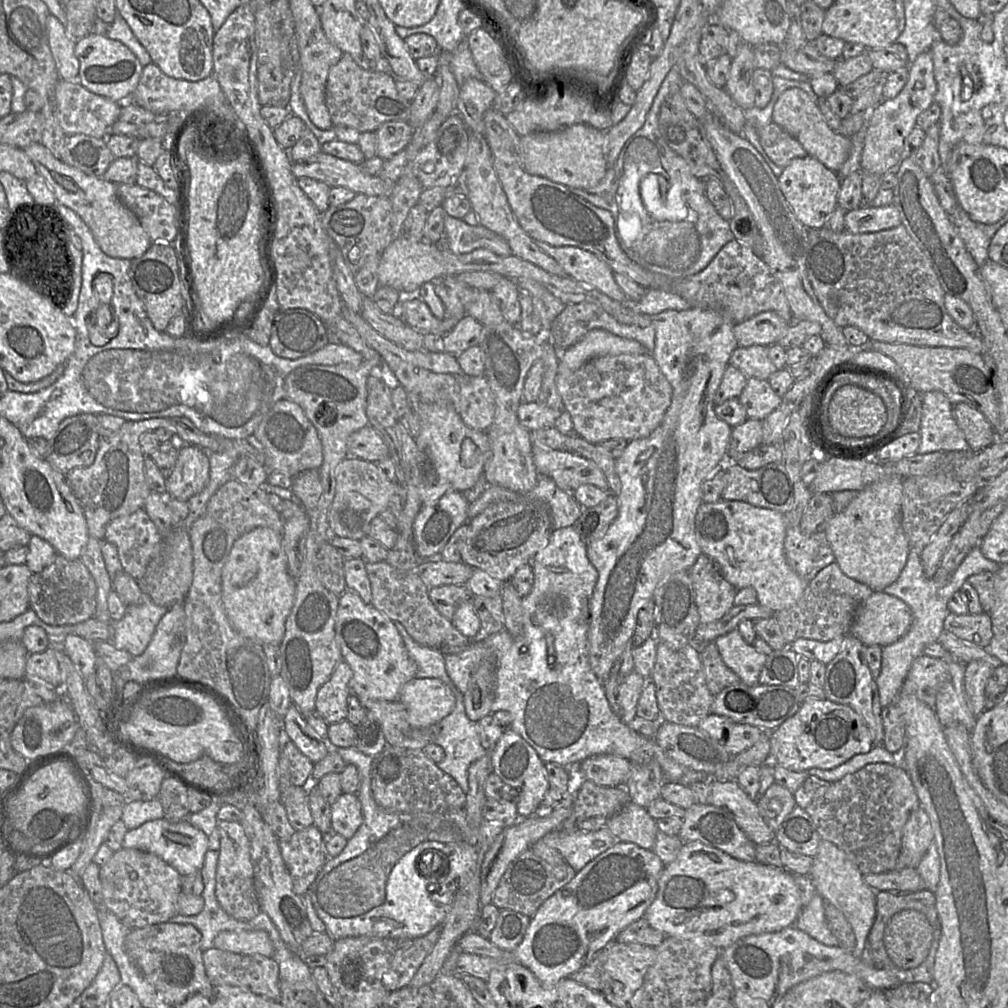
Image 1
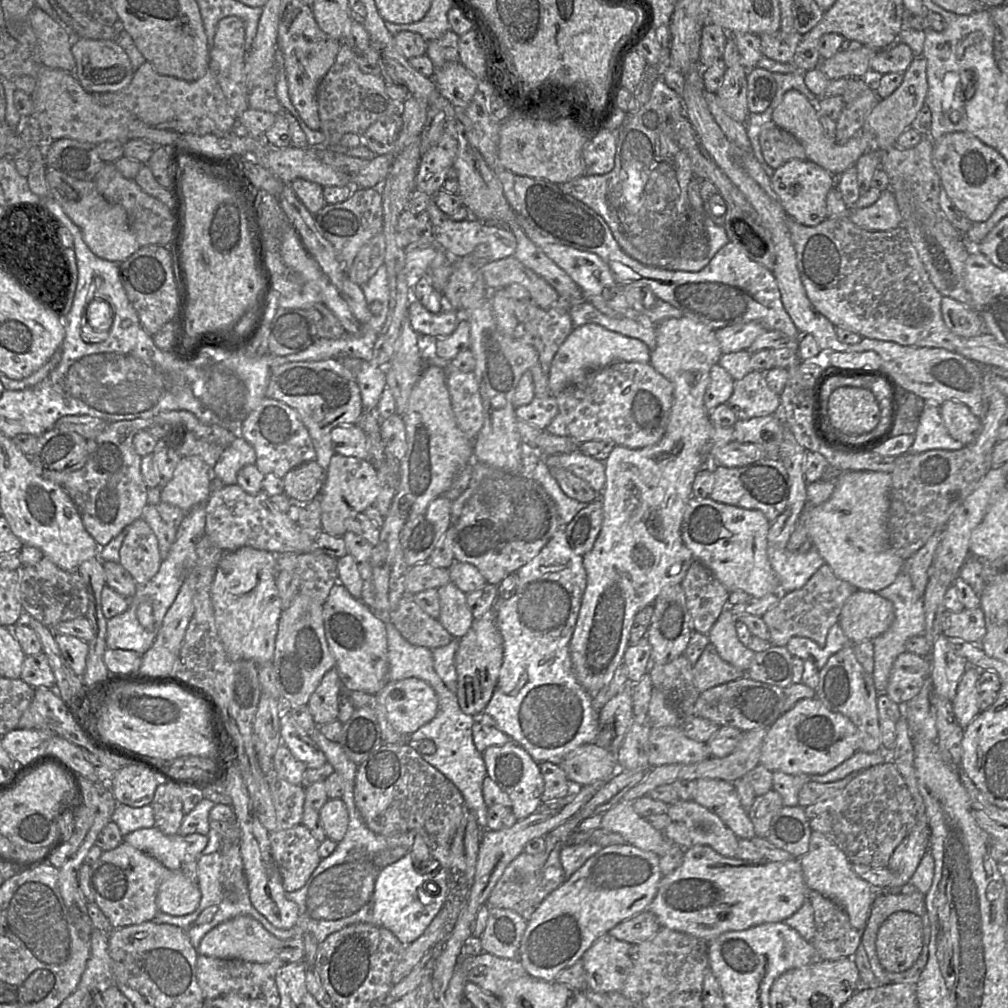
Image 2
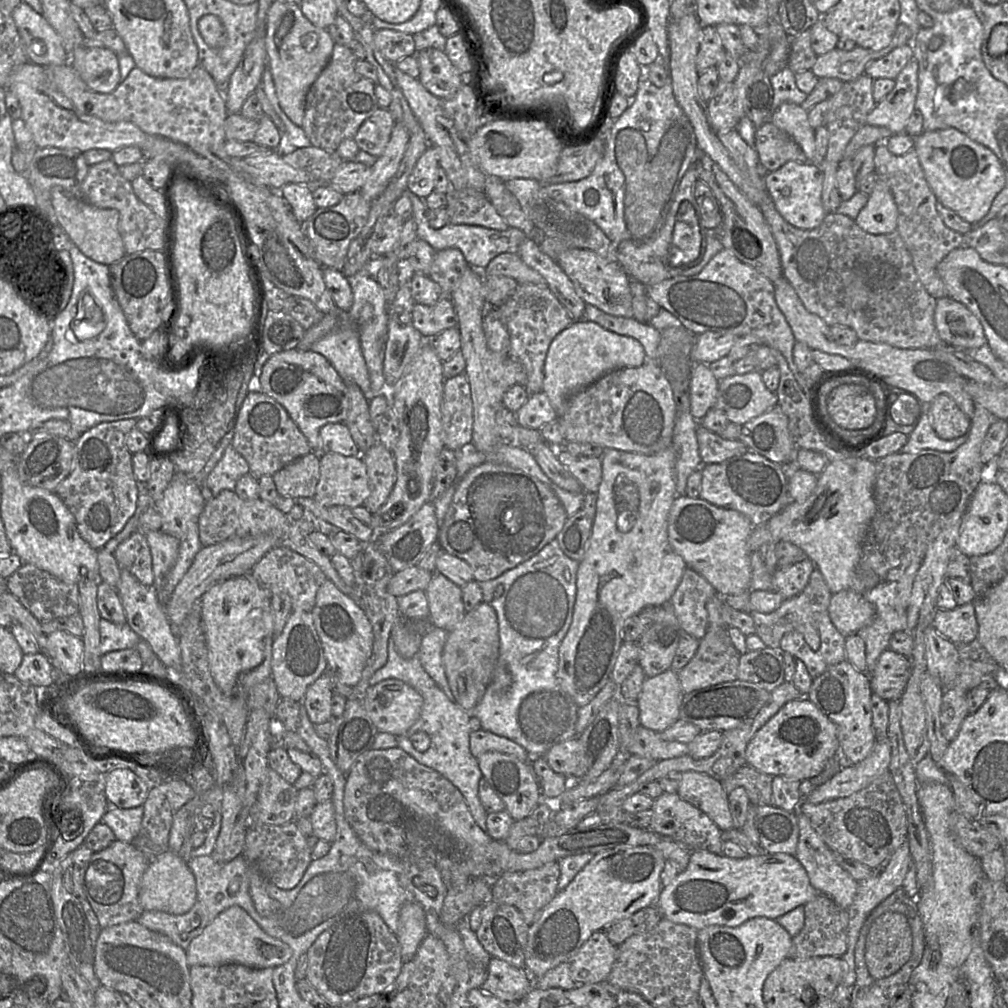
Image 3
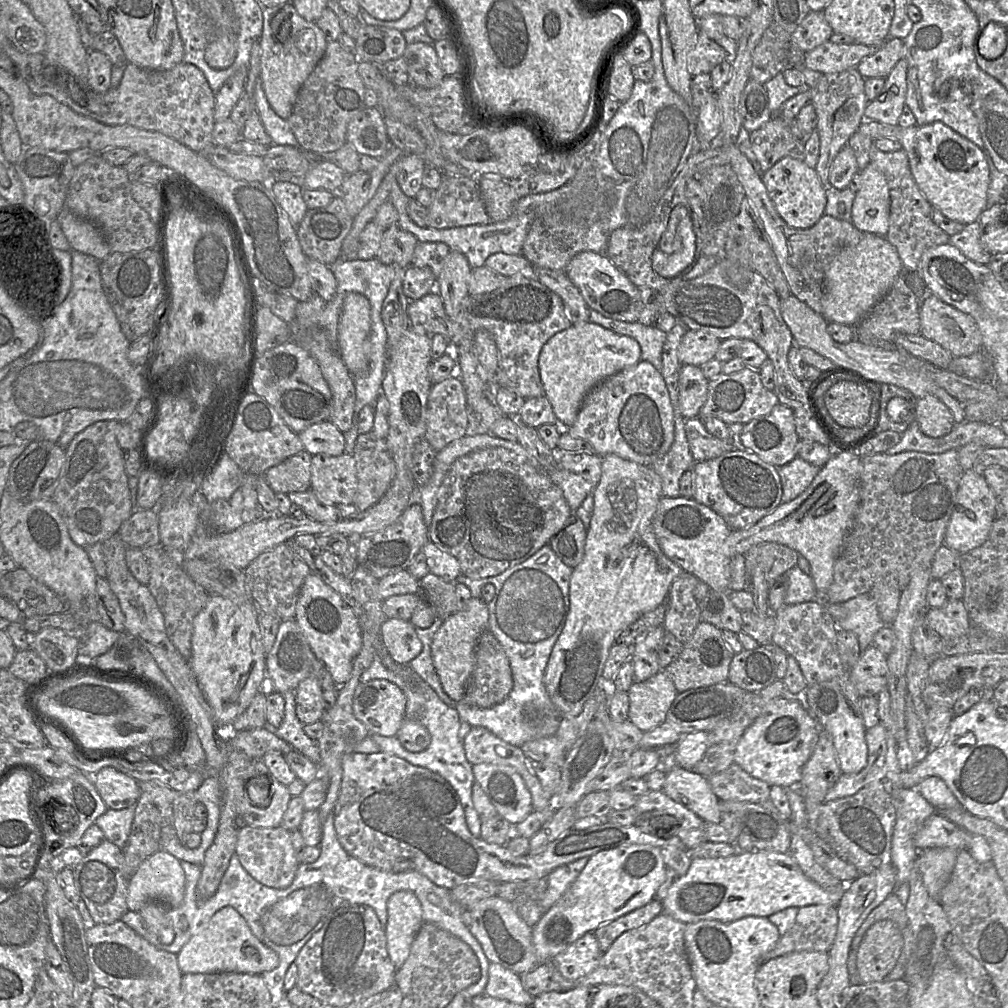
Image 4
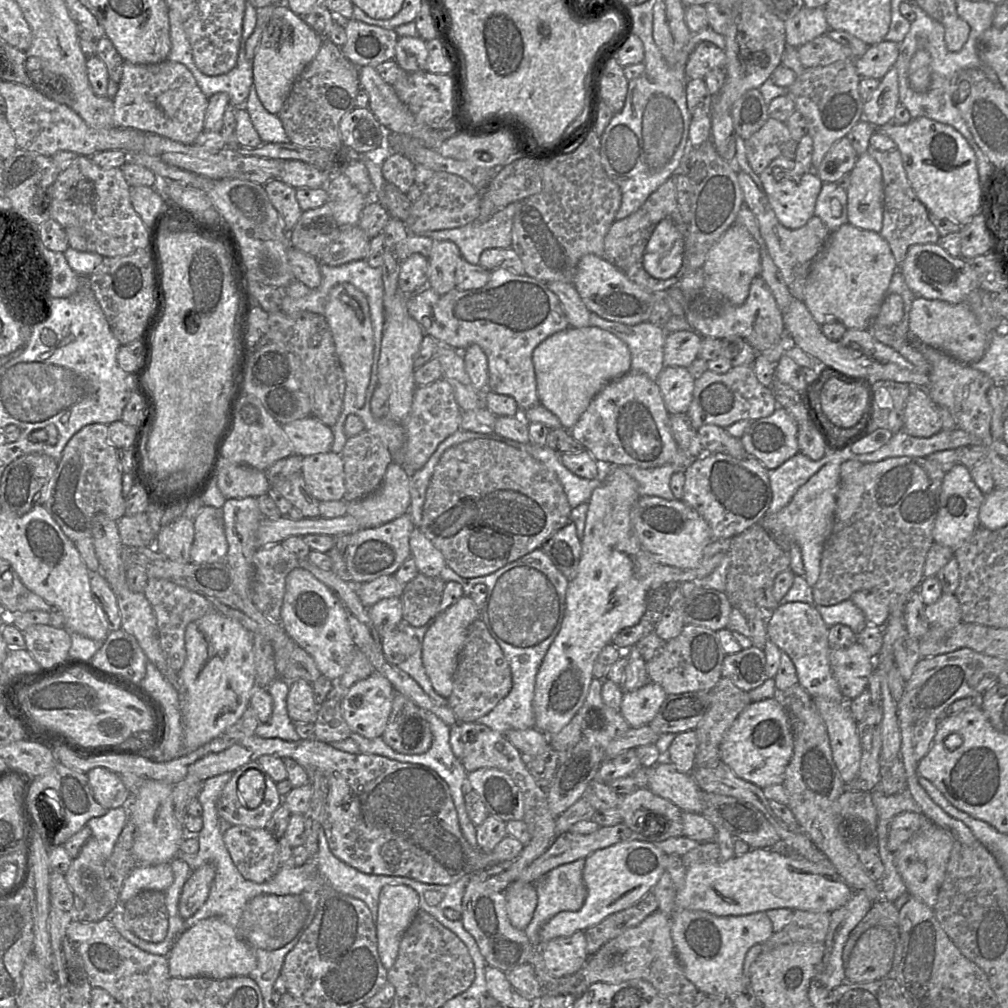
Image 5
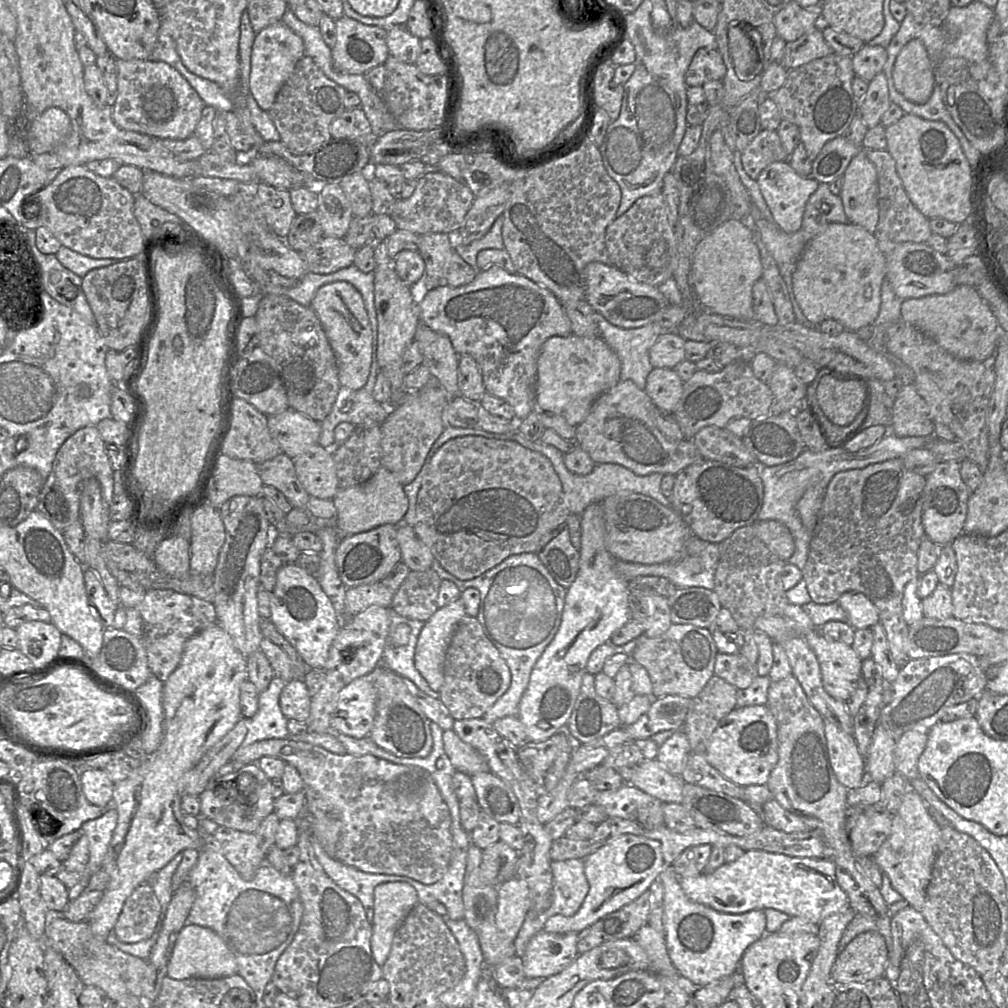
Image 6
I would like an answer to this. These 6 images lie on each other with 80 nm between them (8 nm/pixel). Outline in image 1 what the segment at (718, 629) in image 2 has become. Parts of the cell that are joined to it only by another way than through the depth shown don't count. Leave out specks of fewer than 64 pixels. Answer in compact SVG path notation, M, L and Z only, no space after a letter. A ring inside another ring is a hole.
M737 629L717 637L713 643L717 646L724 663L743 683L760 684L759 675L765 664L766 655L758 652L753 644L747 643Z

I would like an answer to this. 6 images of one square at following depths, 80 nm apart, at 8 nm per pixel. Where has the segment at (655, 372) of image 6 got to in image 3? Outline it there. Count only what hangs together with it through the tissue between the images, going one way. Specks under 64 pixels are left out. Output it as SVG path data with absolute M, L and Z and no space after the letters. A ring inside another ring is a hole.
M693 363L689 379L690 413L700 421L716 402L719 380L708 365Z

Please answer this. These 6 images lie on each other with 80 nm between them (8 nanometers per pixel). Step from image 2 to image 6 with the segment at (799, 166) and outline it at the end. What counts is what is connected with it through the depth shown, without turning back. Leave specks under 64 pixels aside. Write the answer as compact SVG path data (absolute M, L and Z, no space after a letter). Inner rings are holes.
M788 161L772 162L760 172L756 181L774 222L787 233L798 231L802 225L806 204L818 188L819 182L811 176L798 175Z

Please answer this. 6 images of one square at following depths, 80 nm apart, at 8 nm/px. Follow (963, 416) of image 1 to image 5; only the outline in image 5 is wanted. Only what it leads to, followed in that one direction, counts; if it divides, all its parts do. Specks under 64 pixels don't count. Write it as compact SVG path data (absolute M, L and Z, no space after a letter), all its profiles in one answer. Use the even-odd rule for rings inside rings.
M912 386L905 405L902 430L915 437L931 437L942 430L939 407L926 389Z

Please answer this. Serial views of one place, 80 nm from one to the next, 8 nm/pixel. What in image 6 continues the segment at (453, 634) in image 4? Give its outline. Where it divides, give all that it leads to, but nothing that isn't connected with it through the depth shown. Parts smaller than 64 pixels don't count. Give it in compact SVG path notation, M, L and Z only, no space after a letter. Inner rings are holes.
M460 597L447 604L424 622L415 647L414 665L429 687L439 692L444 681L444 660L453 632L459 621L466 616L465 608Z

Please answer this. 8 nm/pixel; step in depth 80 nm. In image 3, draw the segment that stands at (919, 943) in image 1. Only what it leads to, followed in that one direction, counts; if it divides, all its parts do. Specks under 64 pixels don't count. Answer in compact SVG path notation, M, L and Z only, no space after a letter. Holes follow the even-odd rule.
M901 913L877 918L866 936L865 962L877 981L896 973L912 954L913 938L908 919Z

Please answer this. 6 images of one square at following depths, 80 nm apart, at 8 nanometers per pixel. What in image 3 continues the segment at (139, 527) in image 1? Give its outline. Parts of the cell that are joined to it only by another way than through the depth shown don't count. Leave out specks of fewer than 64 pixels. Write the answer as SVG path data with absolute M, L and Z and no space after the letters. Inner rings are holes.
M136 531L116 548L114 552L121 569L128 570L145 586L154 581L152 557L146 535Z

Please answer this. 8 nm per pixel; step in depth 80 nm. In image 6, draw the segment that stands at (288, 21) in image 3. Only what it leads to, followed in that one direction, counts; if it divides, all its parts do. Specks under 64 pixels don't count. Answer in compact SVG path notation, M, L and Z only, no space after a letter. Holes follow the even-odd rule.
M277 21L255 34L251 50L248 92L262 110L268 111L271 108L281 87L303 56L305 56L303 40L282 21Z

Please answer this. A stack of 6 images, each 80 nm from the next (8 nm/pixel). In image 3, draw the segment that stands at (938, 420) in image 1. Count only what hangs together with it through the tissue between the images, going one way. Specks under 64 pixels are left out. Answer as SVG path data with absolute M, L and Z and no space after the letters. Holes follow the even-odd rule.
M923 413L916 427L908 435L907 443L900 449L899 453L917 453L921 450L951 452L964 444L966 440L967 435L951 440L939 438L931 426L928 414Z

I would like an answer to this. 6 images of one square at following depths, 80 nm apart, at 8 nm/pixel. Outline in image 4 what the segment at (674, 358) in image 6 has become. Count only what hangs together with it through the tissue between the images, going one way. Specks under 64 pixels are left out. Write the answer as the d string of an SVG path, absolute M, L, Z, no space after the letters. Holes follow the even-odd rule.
M687 329L678 348L682 365L701 366L714 359L721 340L712 334Z

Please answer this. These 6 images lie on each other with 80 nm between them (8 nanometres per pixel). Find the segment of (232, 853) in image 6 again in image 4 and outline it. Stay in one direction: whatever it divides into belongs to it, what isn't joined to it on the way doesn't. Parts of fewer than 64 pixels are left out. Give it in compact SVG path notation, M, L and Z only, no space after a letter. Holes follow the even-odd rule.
M242 824L238 831L235 855L244 869L258 882L273 888L291 885L299 866L297 850L291 841L291 831L281 825L256 827Z

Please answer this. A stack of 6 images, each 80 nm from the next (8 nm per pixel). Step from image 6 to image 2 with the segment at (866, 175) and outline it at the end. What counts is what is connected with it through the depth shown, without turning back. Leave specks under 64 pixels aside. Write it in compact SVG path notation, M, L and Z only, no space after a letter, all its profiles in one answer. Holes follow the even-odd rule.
M890 189L881 191L878 200L869 207L851 208L848 218L867 231L888 231L901 225L901 214Z

